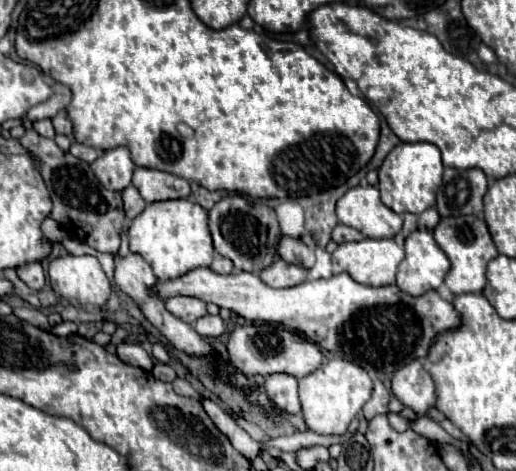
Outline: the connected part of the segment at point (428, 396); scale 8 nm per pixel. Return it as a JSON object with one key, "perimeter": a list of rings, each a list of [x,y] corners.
{"perimeter":[[[415,359],[409,365],[401,367],[395,377],[393,377],[393,395],[409,409],[415,411],[417,417],[425,417],[429,415],[429,409],[433,409],[437,405],[437,391],[435,391],[435,383],[431,379],[431,375],[421,367],[421,363]]]}

